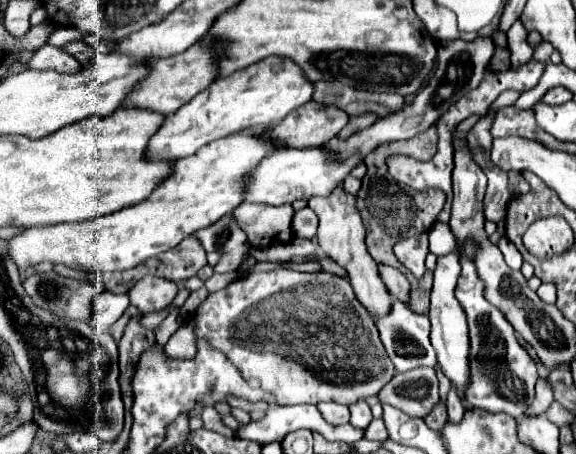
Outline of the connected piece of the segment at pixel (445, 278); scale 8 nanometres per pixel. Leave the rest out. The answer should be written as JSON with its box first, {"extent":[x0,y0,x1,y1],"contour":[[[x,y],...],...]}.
{"extent":[431,252,469,399],"contour":[[[455,252],[445,257],[439,257],[435,267],[435,283],[431,291],[431,343],[437,351],[437,361],[443,369],[443,373],[449,377],[449,381],[457,387],[459,397],[463,399],[467,381],[469,381],[469,337],[467,337],[467,319],[463,313],[463,307],[455,299],[455,285],[461,273],[459,257]]]}

